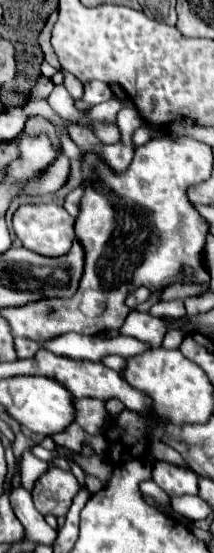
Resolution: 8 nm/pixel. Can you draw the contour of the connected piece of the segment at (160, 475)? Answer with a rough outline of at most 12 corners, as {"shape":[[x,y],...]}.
{"shape":[[156,462],[152,480],[168,494],[198,494],[190,468]]}

